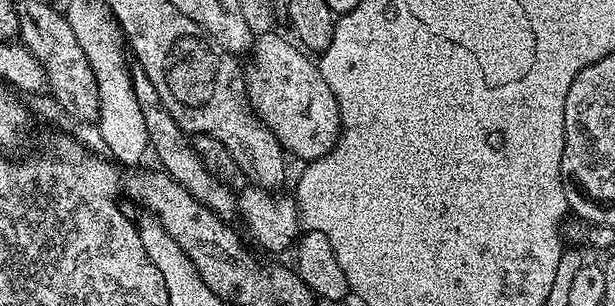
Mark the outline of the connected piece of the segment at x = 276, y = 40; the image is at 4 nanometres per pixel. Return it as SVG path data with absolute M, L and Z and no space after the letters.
M260 31L254 37L249 52L251 65L245 68L247 103L259 121L273 130L284 153L310 162L329 154L339 140L339 133L344 131L337 98L333 98L333 90L321 78L318 63L298 43L287 41L276 32Z

